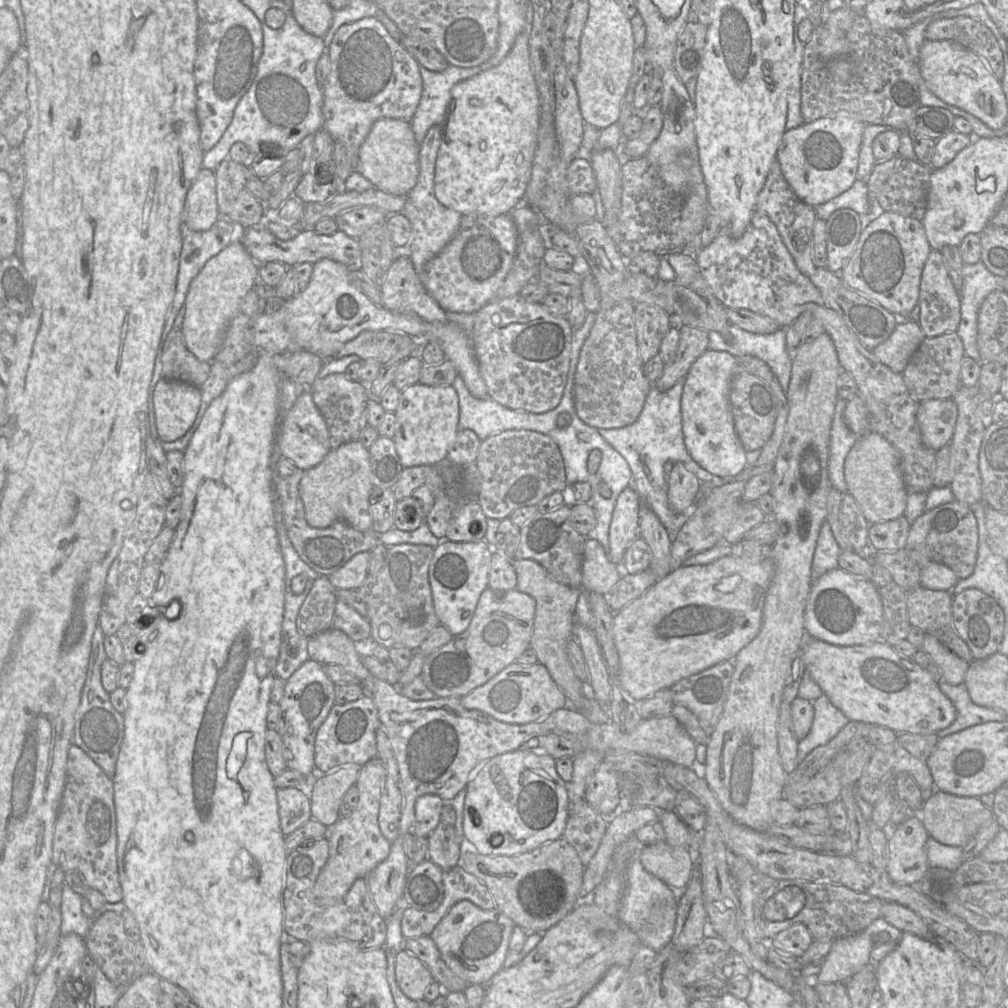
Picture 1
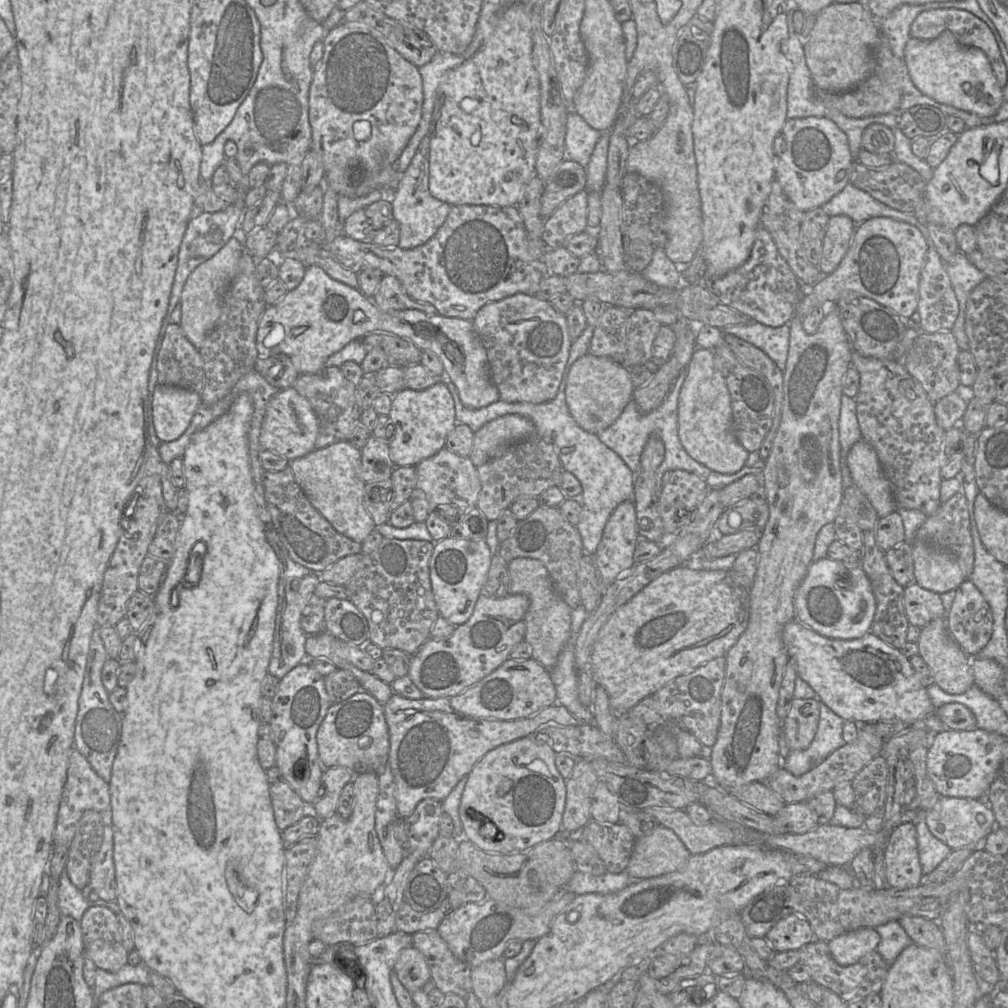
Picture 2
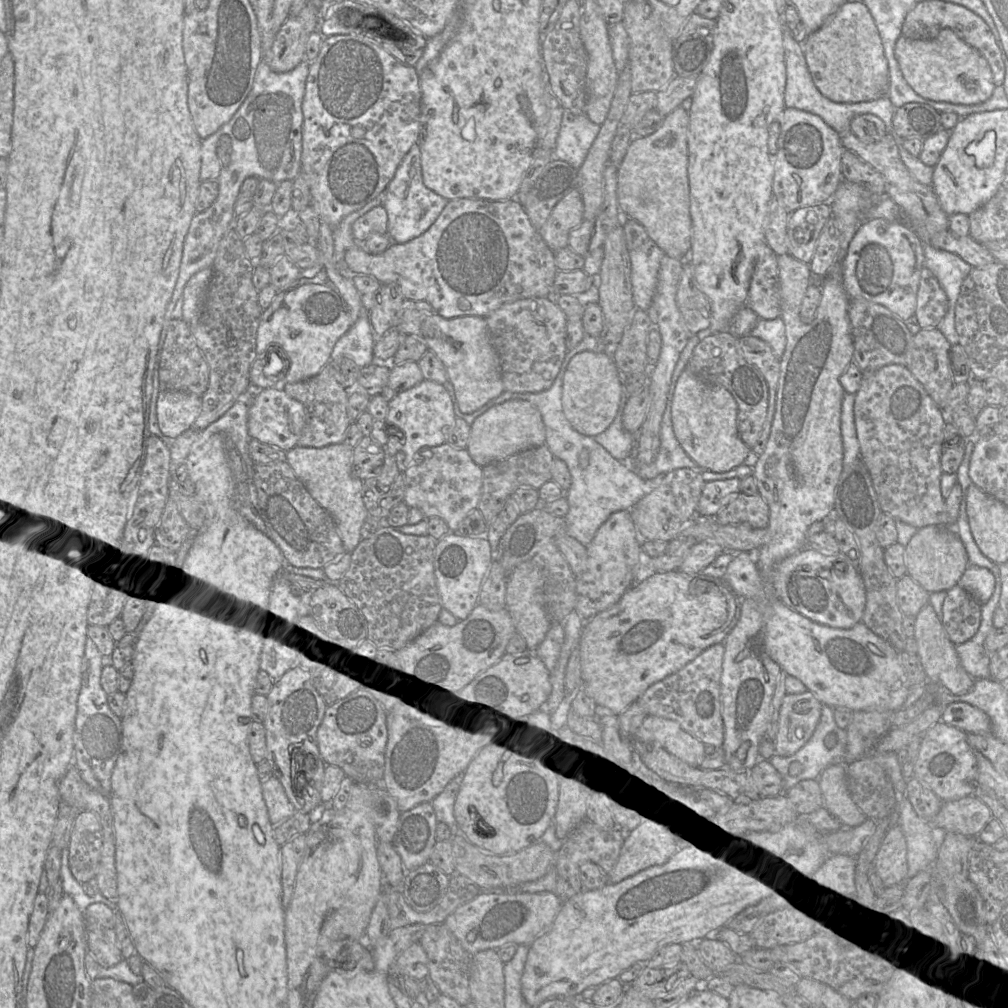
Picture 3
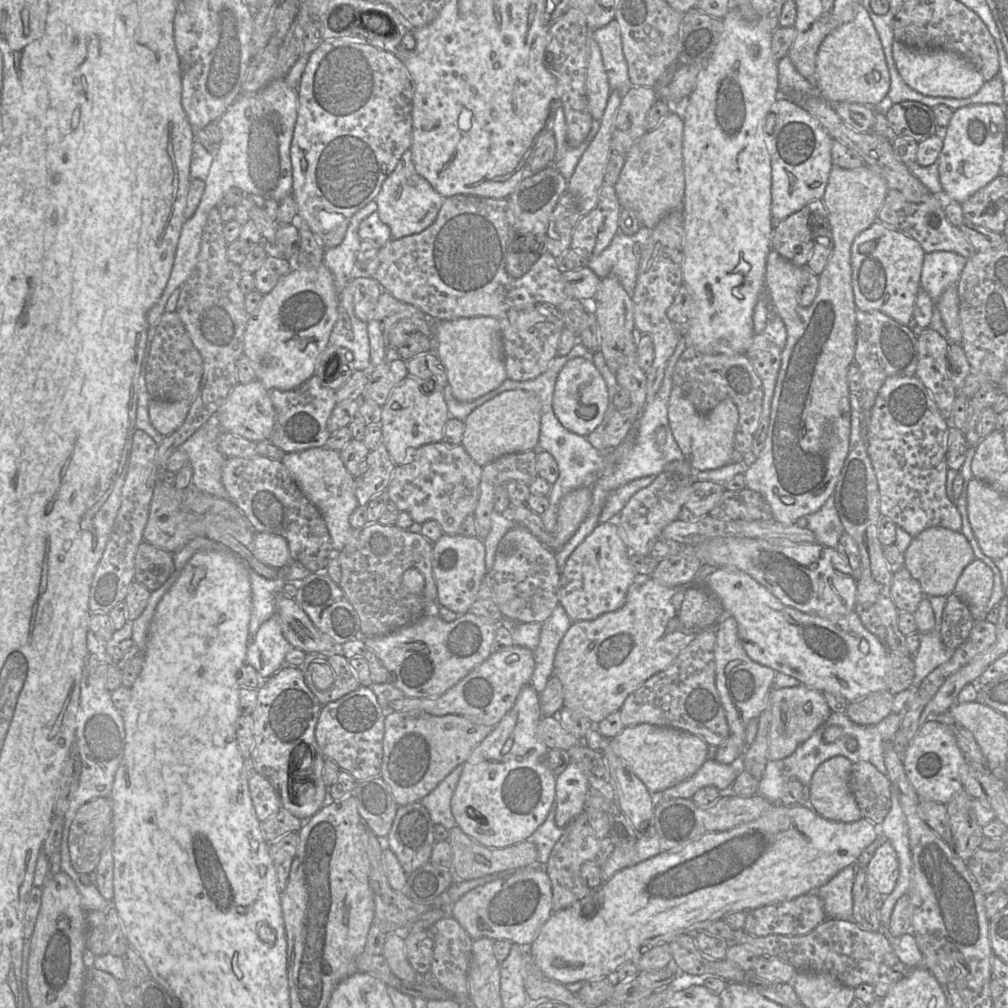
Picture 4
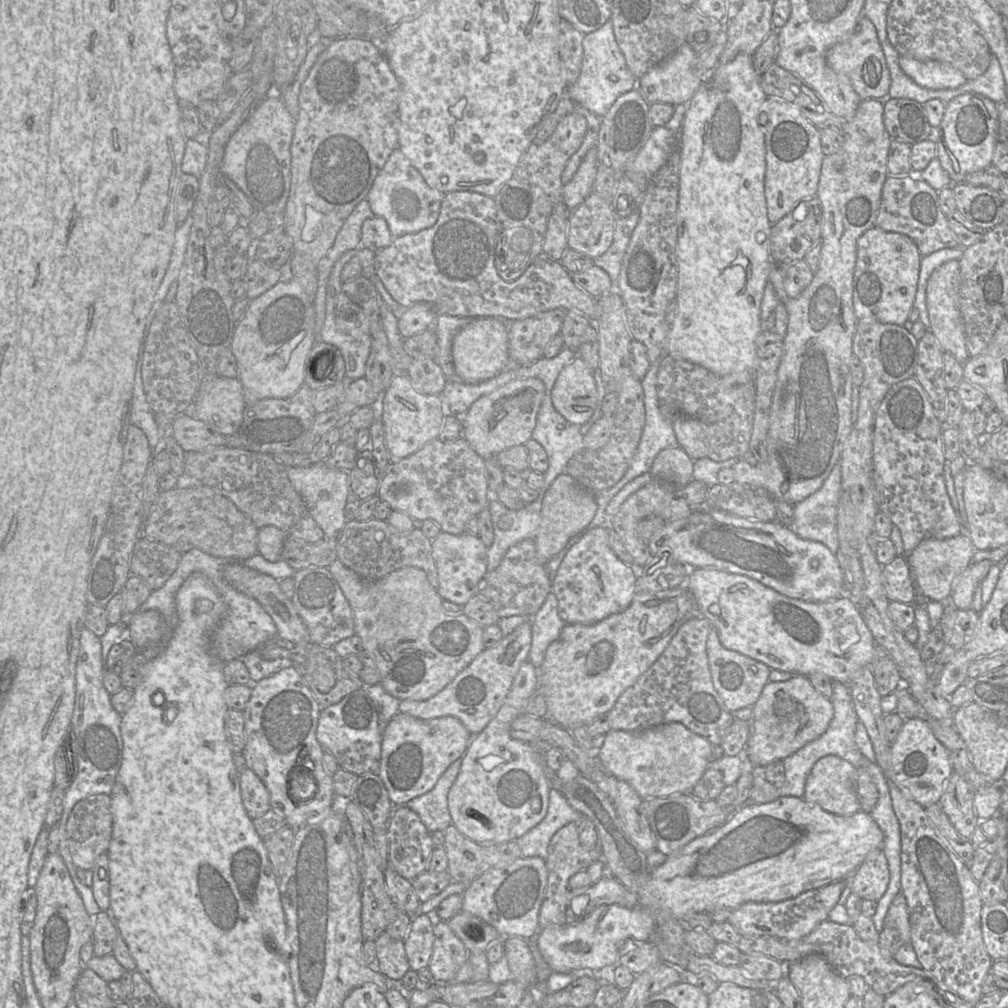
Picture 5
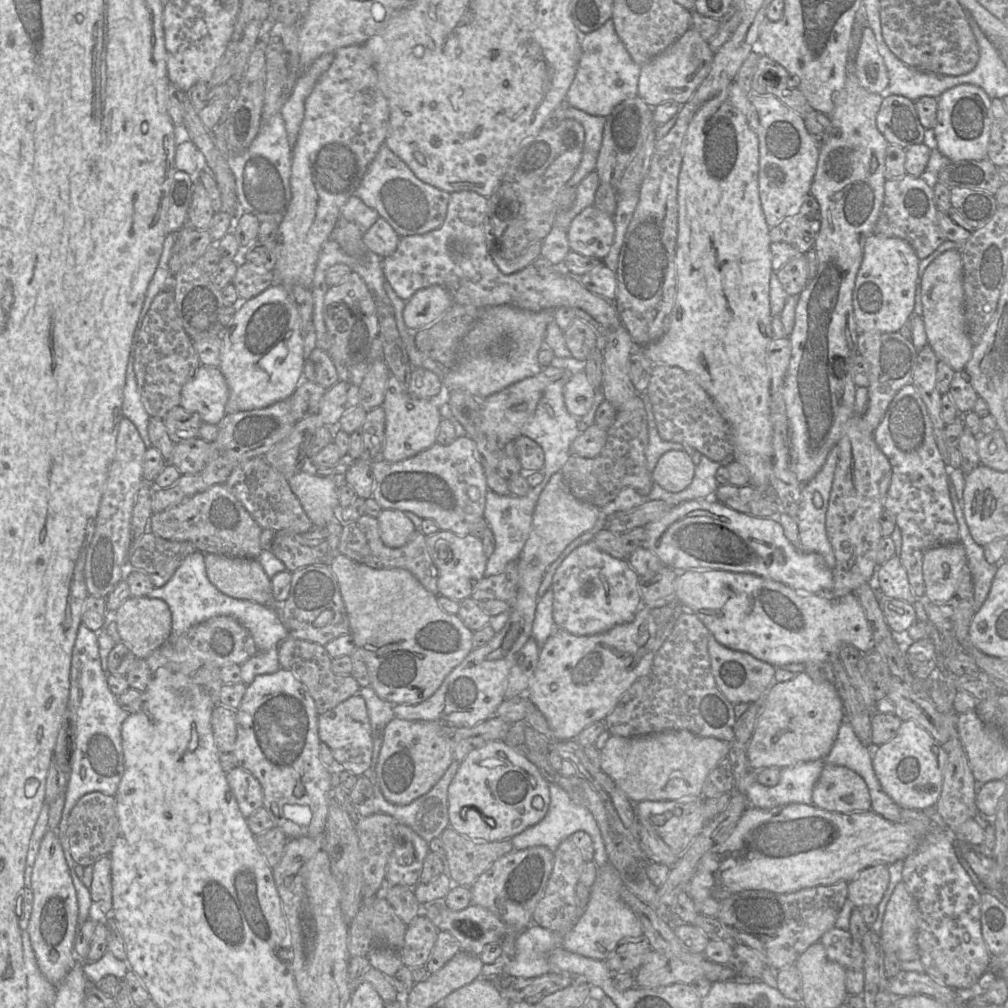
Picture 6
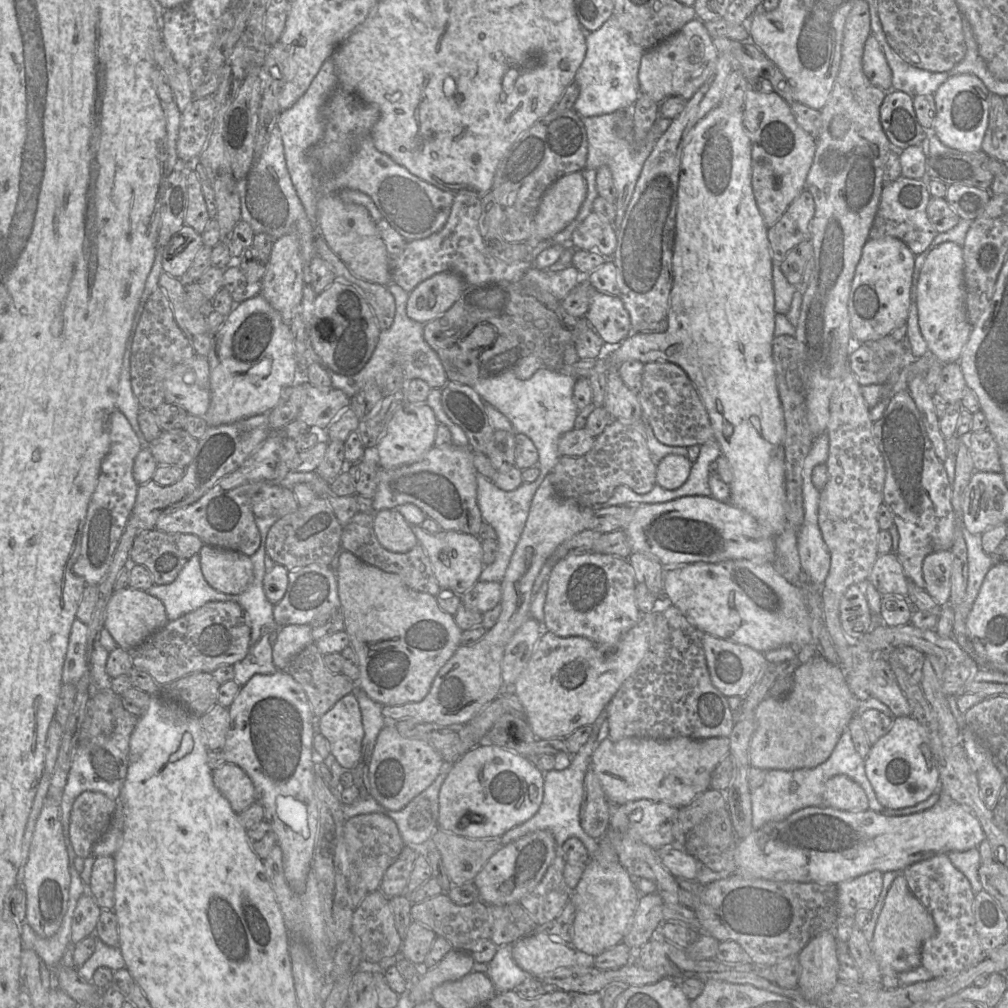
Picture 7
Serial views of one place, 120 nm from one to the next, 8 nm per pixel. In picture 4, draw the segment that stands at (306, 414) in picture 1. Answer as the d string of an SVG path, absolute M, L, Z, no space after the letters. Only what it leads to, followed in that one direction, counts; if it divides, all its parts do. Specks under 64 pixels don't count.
M257 380L245 384L238 383L215 415L223 431L253 442L269 440L276 420L276 412L269 396L269 390Z

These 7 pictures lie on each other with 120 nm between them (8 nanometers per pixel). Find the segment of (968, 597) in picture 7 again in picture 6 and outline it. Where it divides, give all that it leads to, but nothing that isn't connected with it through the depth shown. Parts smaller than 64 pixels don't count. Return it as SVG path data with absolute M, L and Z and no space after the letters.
M959 500L958 505L952 505L959 526L959 542L965 548L967 565L972 576L974 612L976 612L987 598L992 580L1002 562L990 564L986 561L984 547L974 541L968 529Z

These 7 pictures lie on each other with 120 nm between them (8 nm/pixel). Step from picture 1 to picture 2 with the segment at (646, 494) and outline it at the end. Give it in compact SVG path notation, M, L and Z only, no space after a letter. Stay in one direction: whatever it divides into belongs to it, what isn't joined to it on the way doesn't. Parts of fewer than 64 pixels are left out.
M683 368L669 394L665 397L663 402L651 412L641 413L635 401L631 400L612 425L596 434L598 439L614 451L633 473L637 471L640 465L640 456L649 436L651 434L659 435L664 444L665 452L663 461L659 465L655 475L657 496L659 496L662 490L662 478L667 471L685 470L694 473L704 481L711 473L709 468L688 455L678 436L678 398L686 375L687 368Z

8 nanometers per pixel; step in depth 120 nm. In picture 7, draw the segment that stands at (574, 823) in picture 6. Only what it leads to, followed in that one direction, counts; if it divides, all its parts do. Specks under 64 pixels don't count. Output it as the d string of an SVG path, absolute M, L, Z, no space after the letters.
M602 712L592 724L592 733L587 742L579 749L579 751L571 755L570 765L563 770L550 770L544 772L544 790L543 800L537 813L522 823L516 826L501 836L502 846L517 840L518 838L525 836L529 833L538 830L550 831L554 838L558 848L571 837L578 838L585 845L590 859L594 856L598 849L598 840L590 837L581 827L580 824L580 807L583 797L583 783L586 771L590 767L590 761L592 753L595 747L599 744L597 742L597 735L601 724L606 720L606 713Z

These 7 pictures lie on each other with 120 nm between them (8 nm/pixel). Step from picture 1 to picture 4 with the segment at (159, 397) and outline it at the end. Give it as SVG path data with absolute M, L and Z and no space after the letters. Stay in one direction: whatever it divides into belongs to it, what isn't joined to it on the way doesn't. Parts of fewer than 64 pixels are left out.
M150 399L149 418L154 429L163 437L172 434L185 421L191 401L169 402Z

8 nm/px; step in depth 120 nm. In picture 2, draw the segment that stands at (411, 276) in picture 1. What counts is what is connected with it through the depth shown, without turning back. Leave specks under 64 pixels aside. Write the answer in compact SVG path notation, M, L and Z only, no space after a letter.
M383 275L371 300L383 311L416 309L429 315L438 314L432 304L412 299L400 281L392 275Z

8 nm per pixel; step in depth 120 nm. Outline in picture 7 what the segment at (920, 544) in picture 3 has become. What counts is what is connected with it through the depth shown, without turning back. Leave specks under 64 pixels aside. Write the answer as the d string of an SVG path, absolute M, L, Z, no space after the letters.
M950 550L928 554L922 562L925 589L940 606L946 603L950 597L952 564L953 555Z

